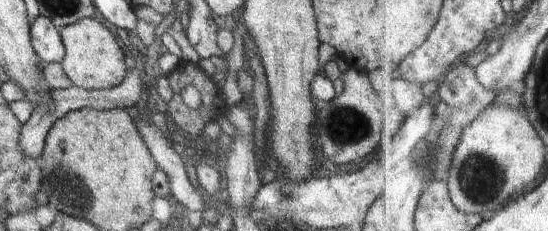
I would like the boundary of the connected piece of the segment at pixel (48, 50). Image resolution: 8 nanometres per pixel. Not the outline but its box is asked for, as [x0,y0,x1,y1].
[31,16,65,64]

